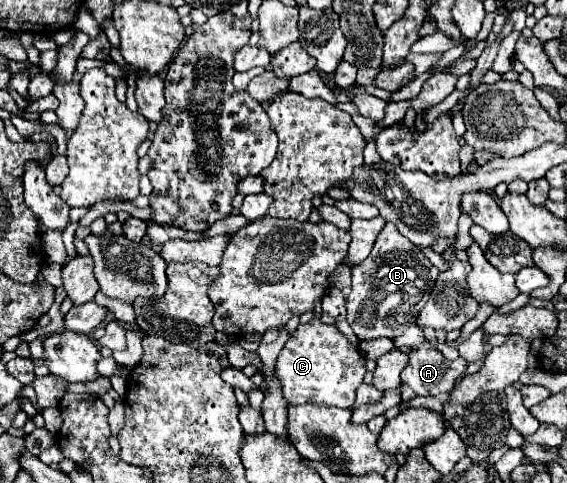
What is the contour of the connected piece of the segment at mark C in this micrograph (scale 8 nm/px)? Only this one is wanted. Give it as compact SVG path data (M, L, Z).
M312 320L296 328L284 344L274 370L274 376L282 384L284 398L290 406L322 404L350 408L356 400L356 388L362 384L364 374L366 368L360 350L352 346L336 326L322 324L320 320Z

